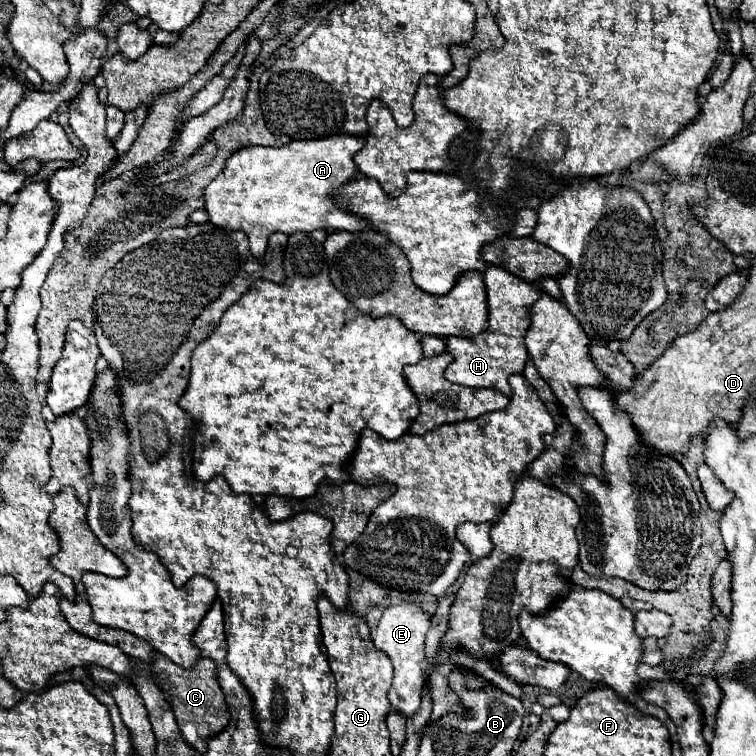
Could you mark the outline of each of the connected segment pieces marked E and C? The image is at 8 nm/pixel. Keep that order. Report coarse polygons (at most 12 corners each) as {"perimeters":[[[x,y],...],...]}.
{"perimeters":[[[386,607],[374,645],[394,665],[392,709],[412,717],[426,681],[430,615]],[[160,653],[152,663],[178,725],[200,739],[228,725],[216,663],[186,671]]]}

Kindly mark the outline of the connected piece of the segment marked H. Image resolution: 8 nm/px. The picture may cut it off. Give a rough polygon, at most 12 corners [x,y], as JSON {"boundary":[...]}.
{"boundary":[[488,267],[490,327],[448,337],[446,379],[500,389],[528,361],[524,337],[542,287]]}

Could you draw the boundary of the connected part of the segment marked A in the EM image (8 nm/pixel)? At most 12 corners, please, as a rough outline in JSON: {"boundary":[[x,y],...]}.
{"boundary":[[364,137],[244,147],[210,223],[264,257],[276,231],[364,231],[334,203]]}

